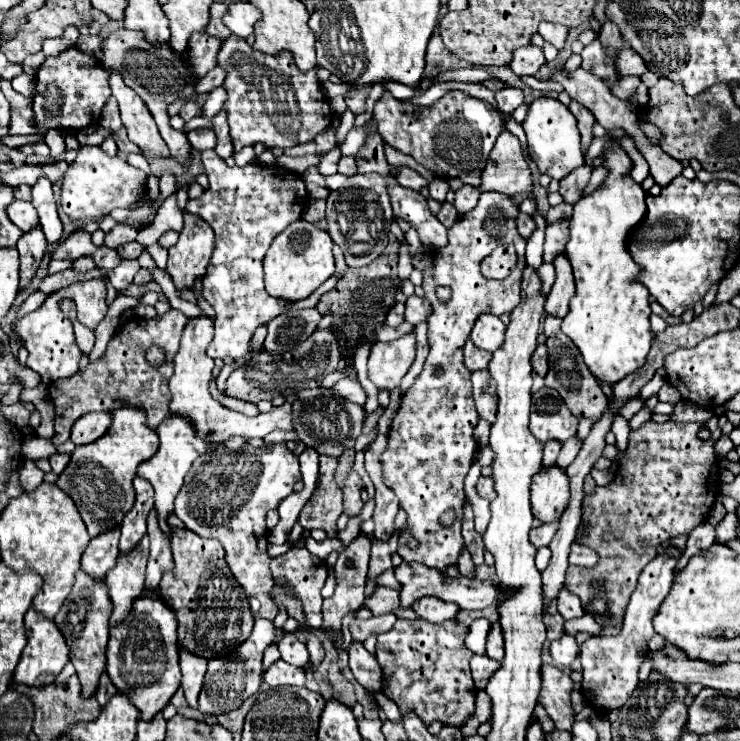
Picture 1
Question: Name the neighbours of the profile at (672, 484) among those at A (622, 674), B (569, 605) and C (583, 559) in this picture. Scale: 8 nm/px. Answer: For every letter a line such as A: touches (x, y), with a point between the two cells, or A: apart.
A: touches (635, 587)
B: touches (575, 594)
C: touches (590, 548)

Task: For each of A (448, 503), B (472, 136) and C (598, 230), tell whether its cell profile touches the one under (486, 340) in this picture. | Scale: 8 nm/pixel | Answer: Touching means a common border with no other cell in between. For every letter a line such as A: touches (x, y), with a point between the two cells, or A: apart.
A: touches (477, 319)
B: apart
C: apart

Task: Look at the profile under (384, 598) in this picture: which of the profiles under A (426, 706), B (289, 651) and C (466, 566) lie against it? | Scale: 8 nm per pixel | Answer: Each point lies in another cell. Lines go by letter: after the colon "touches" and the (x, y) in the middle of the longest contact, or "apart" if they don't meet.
A: touches (406, 618)
B: apart
C: apart

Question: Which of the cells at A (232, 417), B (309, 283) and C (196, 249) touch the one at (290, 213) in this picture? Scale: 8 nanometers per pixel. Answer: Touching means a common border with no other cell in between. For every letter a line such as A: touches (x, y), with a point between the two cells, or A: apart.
A: touches (209, 343)
B: touches (263, 265)
C: touches (213, 232)

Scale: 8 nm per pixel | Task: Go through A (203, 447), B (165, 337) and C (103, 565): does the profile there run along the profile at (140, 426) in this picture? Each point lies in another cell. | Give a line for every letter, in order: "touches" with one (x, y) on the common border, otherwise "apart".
A: touches (154, 452)
B: touches (136, 406)
C: touches (105, 530)

